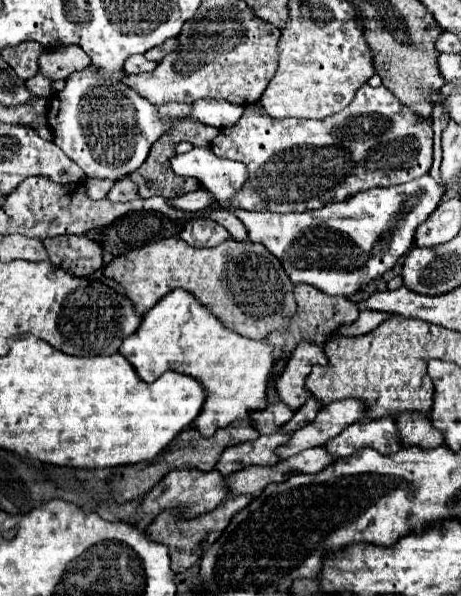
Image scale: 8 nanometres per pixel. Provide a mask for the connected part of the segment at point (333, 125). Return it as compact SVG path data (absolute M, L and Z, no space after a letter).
M363 85L343 111L319 121L271 119L255 113L253 105L249 105L245 107L239 123L219 131L219 135L211 141L211 151L219 157L241 161L247 167L249 177L231 201L225 205L213 201L213 205L207 209L235 207L245 211L291 213L319 209L329 203L345 201L359 191L373 187L391 187L427 175L433 163L433 129L431 123L423 121L411 109L403 107L387 87L381 85L373 89L369 85Z

